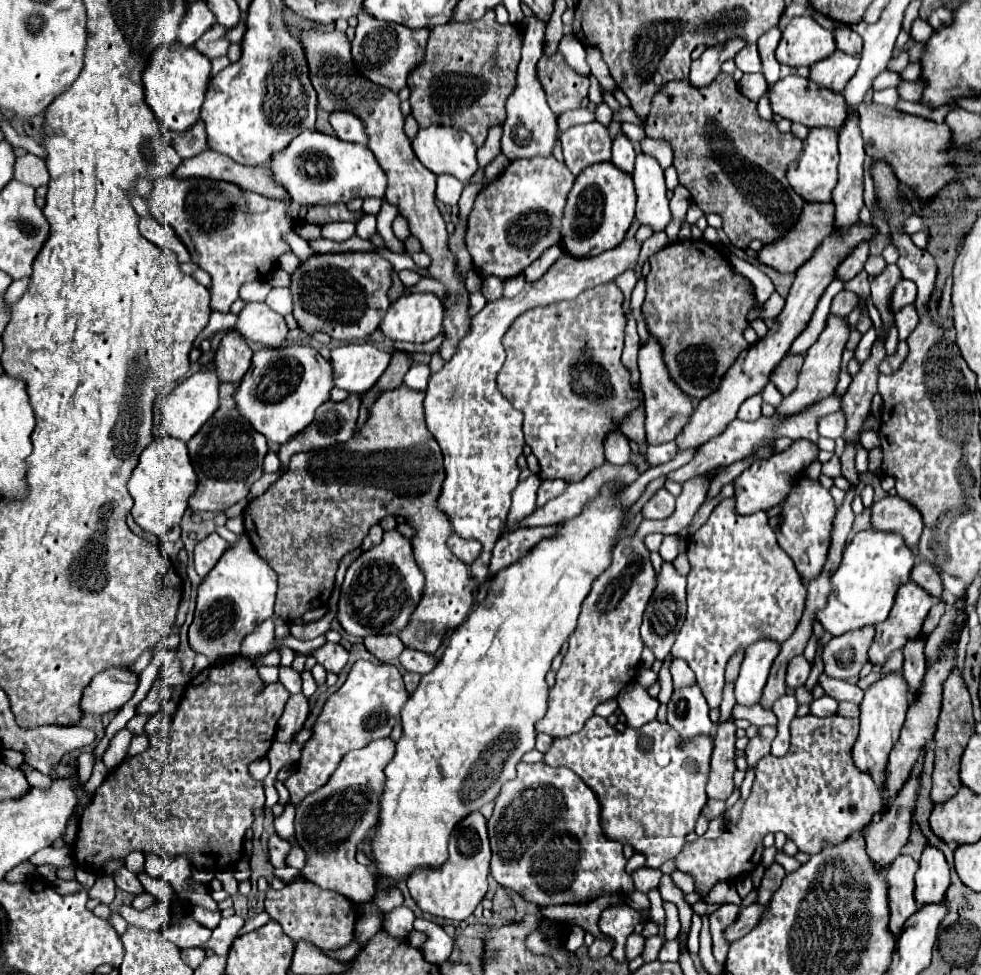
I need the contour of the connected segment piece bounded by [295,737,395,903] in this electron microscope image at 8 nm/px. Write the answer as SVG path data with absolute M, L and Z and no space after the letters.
M389 737L385 739L377 739L373 743L369 743L363 749L357 751L349 751L345 755L345 759L341 759L337 771L331 775L329 783L325 783L325 787L317 789L315 793L307 795L299 805L297 805L297 815L295 815L295 845L301 847L307 855L305 867L301 869L301 877L319 885L321 889L329 889L329 891L337 891L341 895L345 895L349 901L353 903L365 903L371 901L375 895L373 889L373 875L369 873L367 867L359 865L355 861L355 849L357 843L363 841L363 837L367 835L367 831L371 827L375 827L377 823L377 805L379 805L379 797L383 791L383 783L385 783L385 775L383 769L387 767L389 759L395 753L395 741L391 741Z

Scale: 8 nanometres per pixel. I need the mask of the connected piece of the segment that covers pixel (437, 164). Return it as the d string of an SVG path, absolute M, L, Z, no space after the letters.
M433 125L433 127L427 127L427 129L419 129L417 137L413 139L413 151L417 155L417 159L429 169L433 171L435 175L453 175L457 177L459 181L467 183L473 173L477 171L477 159L475 159L475 143L473 139L461 131L461 129L455 129L455 127L441 127L441 125Z

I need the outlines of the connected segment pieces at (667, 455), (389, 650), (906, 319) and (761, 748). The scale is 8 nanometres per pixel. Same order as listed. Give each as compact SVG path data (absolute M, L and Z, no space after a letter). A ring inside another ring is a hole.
M669 441L669 443L661 443L661 445L649 445L647 449L647 463L651 467L655 465L661 465L661 463L667 463L675 457L677 453L677 443L675 441Z
M369 635L369 639L363 639L363 645L381 663L389 663L391 659L399 657L401 651L405 649L397 635Z
M905 305L901 311L897 311L897 329L899 329L899 339L905 341L909 333L917 327L917 311L913 305Z
M759 727L757 729L757 735L753 739L749 739L749 745L745 749L745 757L749 761L749 767L755 767L757 761L765 755L769 755L769 749L771 749L771 741L775 739L777 735L777 729L775 727Z

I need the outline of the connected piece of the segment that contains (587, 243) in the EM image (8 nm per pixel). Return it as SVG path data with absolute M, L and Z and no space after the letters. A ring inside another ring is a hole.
M597 163L577 175L569 191L565 215L561 223L561 247L571 257L595 257L617 247L635 217L635 187L631 175L613 167L613 163Z

